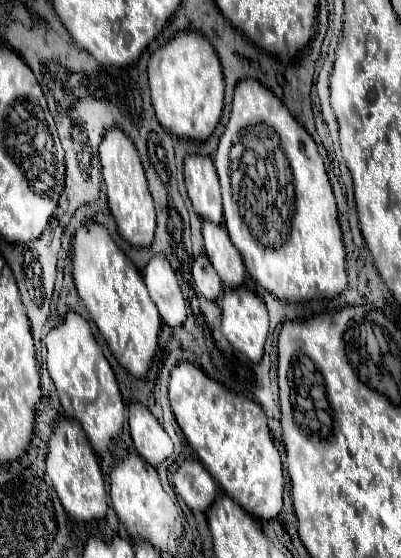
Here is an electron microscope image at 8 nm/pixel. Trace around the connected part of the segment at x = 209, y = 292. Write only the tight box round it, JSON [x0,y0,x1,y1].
[192,255,222,301]

